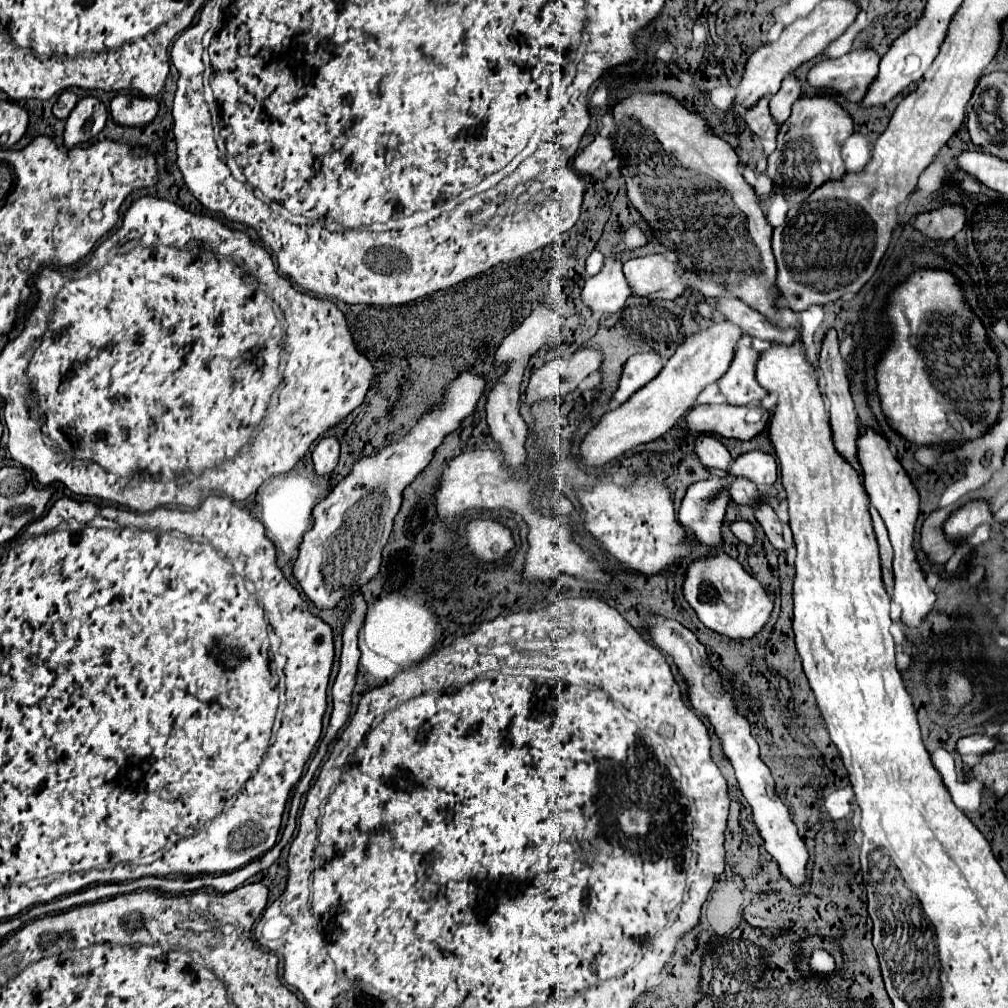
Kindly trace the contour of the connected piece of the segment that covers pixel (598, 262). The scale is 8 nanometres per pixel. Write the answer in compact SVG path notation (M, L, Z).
M597 249L587 257L587 275L595 275L595 273L599 273L599 269L603 267L603 261L605 261L605 257L603 257L603 253L599 253Z

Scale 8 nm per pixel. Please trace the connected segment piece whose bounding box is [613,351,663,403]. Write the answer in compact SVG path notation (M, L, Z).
M649 351L649 353L633 355L623 369L619 387L613 395L613 403L627 401L635 391L645 387L651 379L655 379L661 369L663 369L663 359L657 353Z

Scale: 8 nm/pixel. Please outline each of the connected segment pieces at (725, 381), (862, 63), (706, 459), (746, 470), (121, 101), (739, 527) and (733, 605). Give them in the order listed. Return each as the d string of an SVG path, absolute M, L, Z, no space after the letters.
M739 347L735 361L725 377L719 379L719 389L731 405L759 405L767 391L755 379L755 365L759 351L753 347Z
M873 49L851 51L839 59L825 59L811 67L807 81L819 89L833 89L847 101L859 103L879 73L879 53Z
M707 433L695 439L695 453L701 459L701 463L707 467L727 469L731 463L731 455L727 447L721 441L717 441L713 435L707 435Z
M763 449L743 453L731 465L731 475L753 479L755 485L773 485L777 479L777 461Z
M119 93L111 101L111 117L121 127L147 127L159 113L159 103L149 97Z
M735 521L735 523L731 523L731 533L739 539L739 541L743 541L745 545L753 545L755 543L755 531L753 531L753 525L749 525L749 523L743 523L743 521Z
M727 553L707 555L701 561L689 565L683 595L689 605L695 609L697 617L711 629L727 637L755 637L763 625L769 621L773 611L773 601L769 599L767 591L761 583L751 577L735 559Z

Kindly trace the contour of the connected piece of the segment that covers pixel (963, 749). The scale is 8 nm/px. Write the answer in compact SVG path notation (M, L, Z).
M979 733L979 735L969 735L965 739L961 739L957 743L957 749L961 755L967 755L967 753L977 753L977 755L985 755L985 753L991 753L999 747L999 741L995 737L989 737L985 733Z

